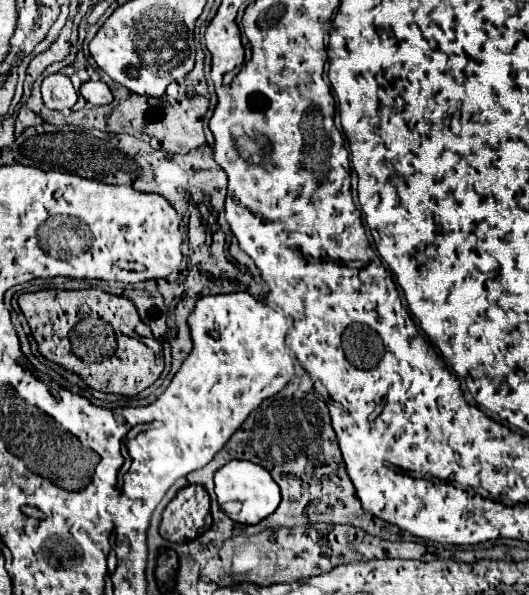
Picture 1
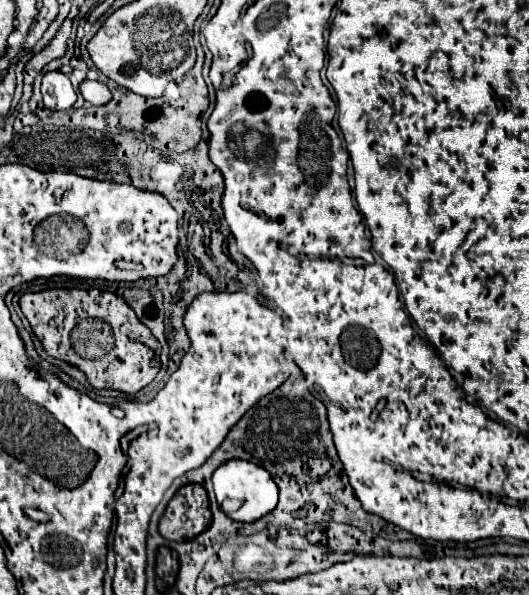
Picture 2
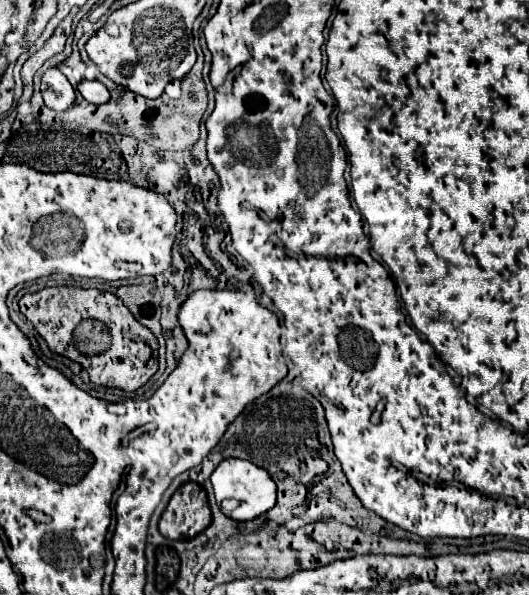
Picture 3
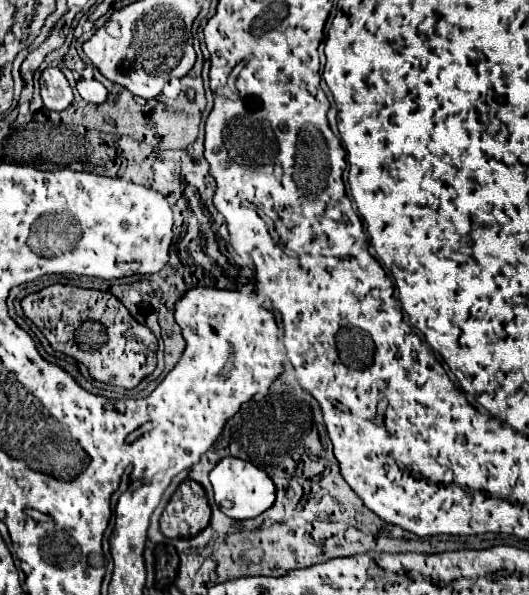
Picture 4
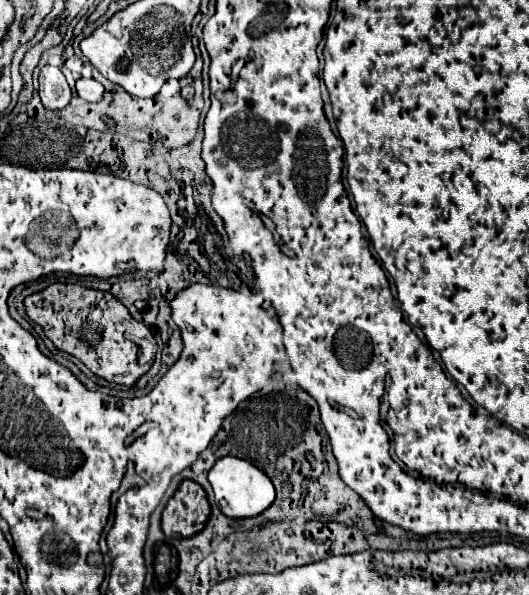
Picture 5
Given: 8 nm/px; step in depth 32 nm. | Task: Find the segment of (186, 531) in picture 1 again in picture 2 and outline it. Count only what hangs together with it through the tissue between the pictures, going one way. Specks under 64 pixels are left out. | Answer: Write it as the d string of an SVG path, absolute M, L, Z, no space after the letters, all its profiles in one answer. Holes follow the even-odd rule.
M200 484L182 486L160 518L160 534L168 540L192 540L212 522L208 494Z

